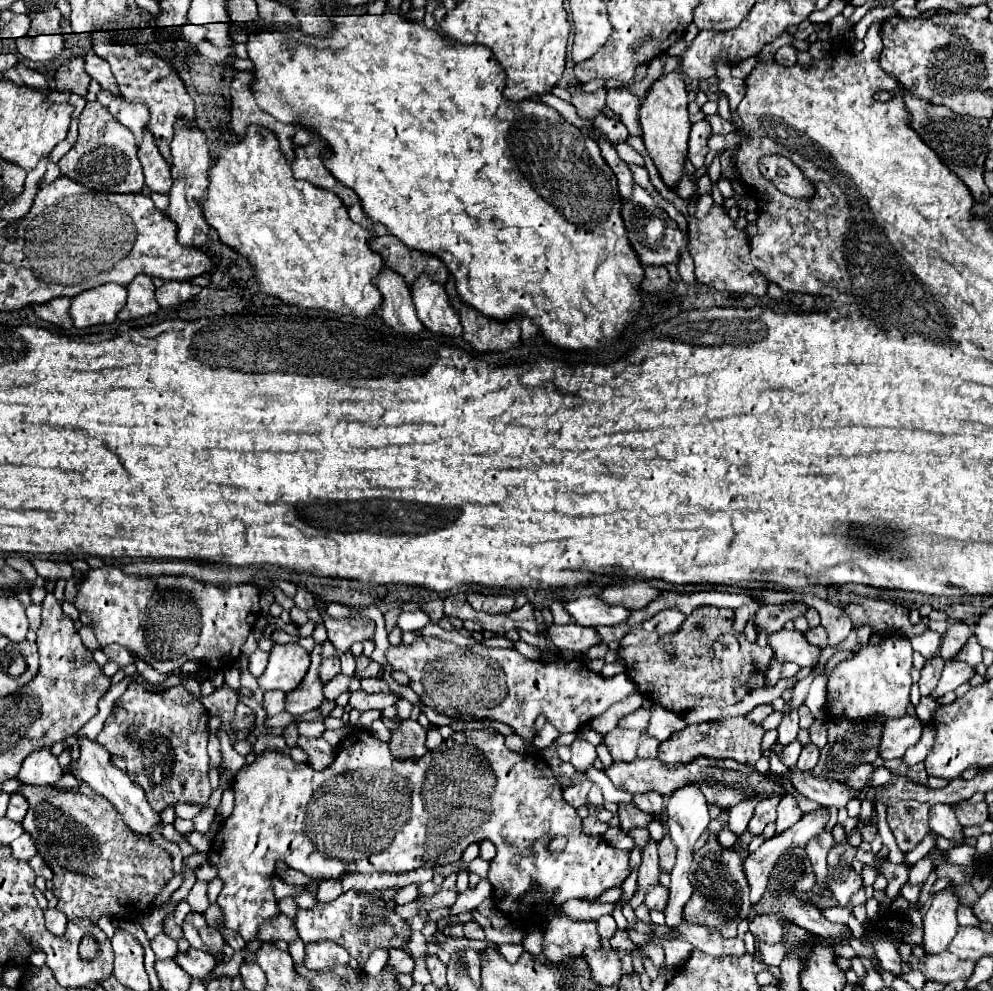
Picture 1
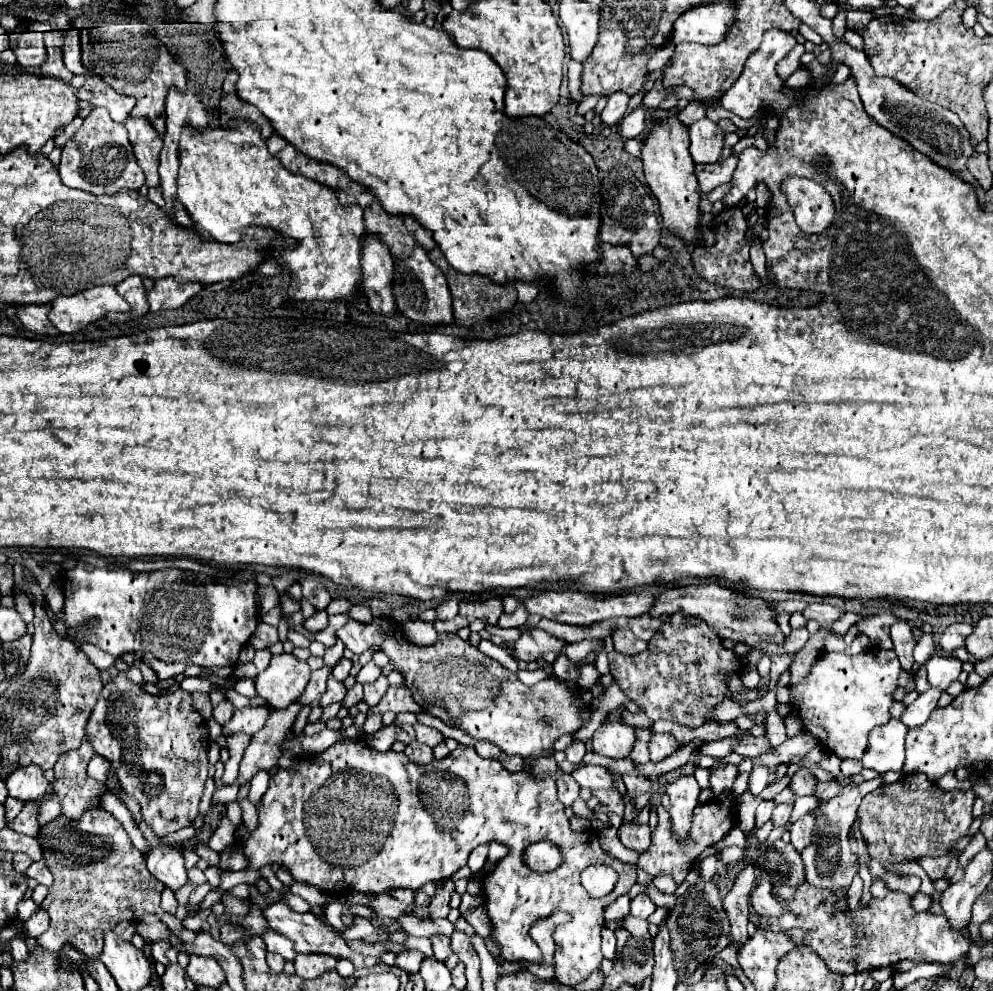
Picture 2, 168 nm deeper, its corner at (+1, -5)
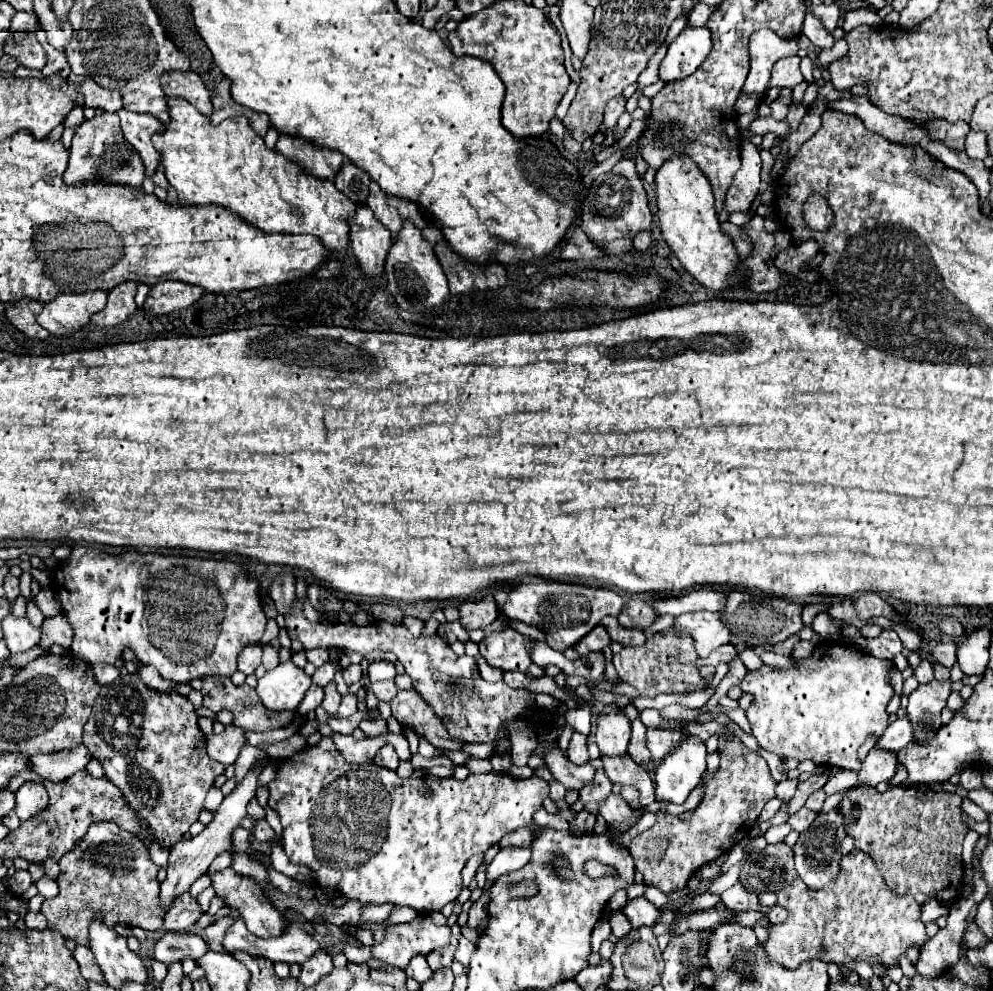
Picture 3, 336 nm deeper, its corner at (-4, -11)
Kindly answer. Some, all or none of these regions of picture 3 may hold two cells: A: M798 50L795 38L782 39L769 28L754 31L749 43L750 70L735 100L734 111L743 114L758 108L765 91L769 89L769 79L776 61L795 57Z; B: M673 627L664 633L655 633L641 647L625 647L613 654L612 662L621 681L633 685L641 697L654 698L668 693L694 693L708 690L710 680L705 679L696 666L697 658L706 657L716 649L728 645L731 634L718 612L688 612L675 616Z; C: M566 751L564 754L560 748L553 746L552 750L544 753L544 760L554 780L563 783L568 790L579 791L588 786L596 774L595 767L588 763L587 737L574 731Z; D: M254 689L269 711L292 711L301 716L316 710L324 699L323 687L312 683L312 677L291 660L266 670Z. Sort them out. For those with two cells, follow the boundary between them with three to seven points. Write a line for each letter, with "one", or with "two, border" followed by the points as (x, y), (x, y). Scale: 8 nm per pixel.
A: one
B: two, border (672, 628), (687, 631), (690, 634), (699, 656)
C: two, border (566, 754), (575, 764), (587, 763)
D: two, border (312, 683), (304, 692), (302, 699), (296, 706), (296, 711)

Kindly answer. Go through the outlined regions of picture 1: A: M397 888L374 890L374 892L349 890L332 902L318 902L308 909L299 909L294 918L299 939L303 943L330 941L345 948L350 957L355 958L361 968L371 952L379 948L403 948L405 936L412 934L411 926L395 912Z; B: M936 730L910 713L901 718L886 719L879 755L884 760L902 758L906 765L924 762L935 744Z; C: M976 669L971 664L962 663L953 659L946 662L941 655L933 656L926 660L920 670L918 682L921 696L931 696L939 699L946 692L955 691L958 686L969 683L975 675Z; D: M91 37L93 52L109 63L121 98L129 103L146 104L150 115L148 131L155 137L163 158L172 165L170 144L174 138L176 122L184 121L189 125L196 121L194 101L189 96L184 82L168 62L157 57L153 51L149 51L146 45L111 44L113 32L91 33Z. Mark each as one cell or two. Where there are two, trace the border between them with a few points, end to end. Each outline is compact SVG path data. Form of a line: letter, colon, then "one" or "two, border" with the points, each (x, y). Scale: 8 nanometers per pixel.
A: one
B: two, border (925, 725), (918, 740), (902, 755), (902, 758)
C: two, border (946, 662), (938, 682), (930, 694)
D: one

